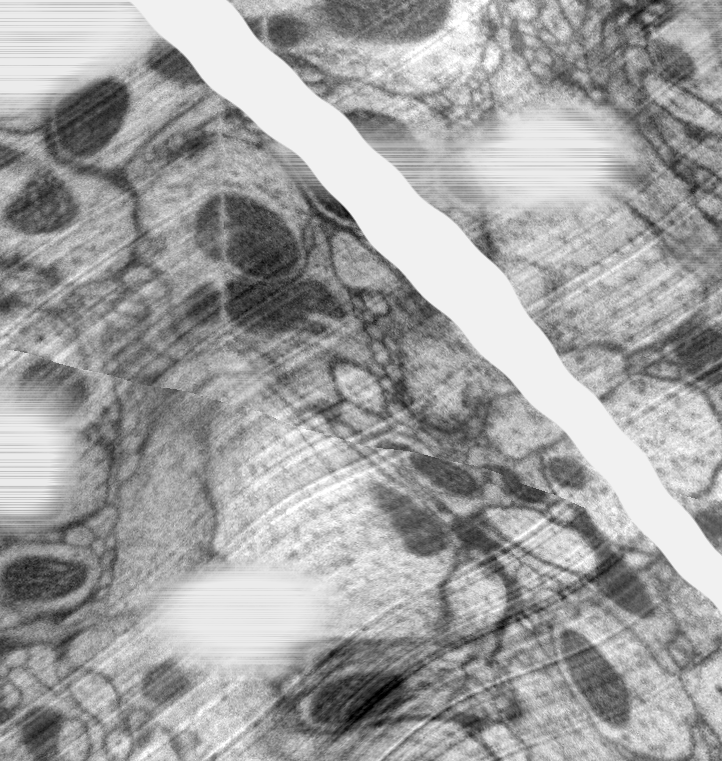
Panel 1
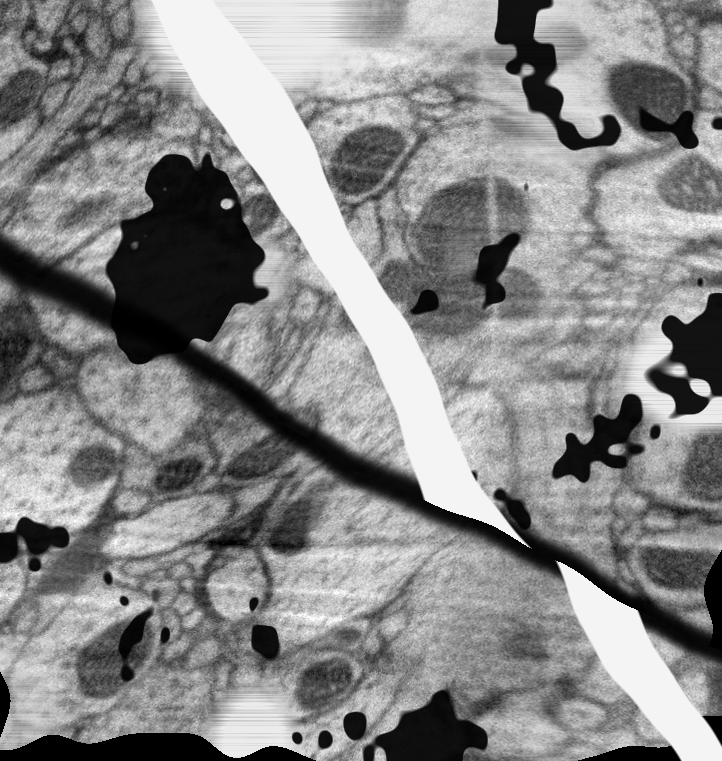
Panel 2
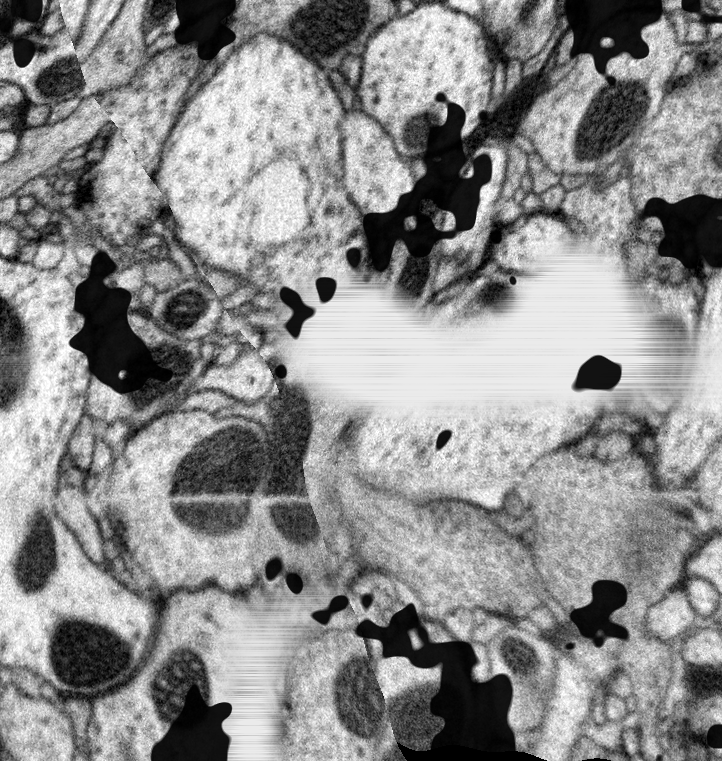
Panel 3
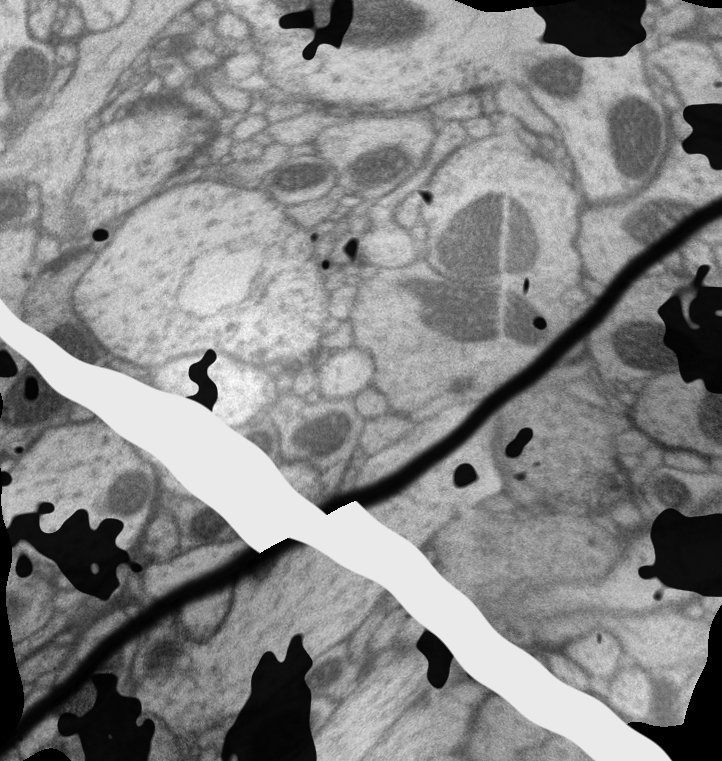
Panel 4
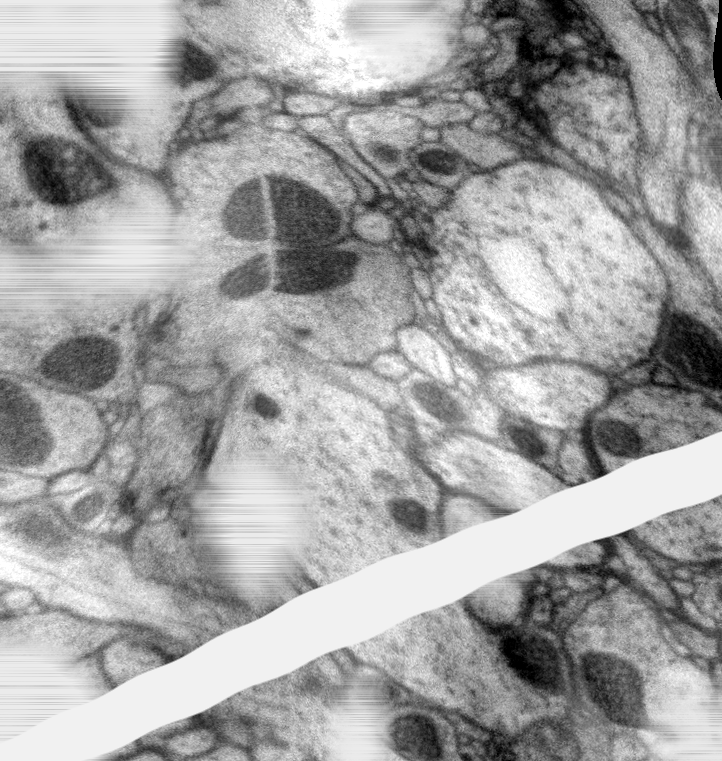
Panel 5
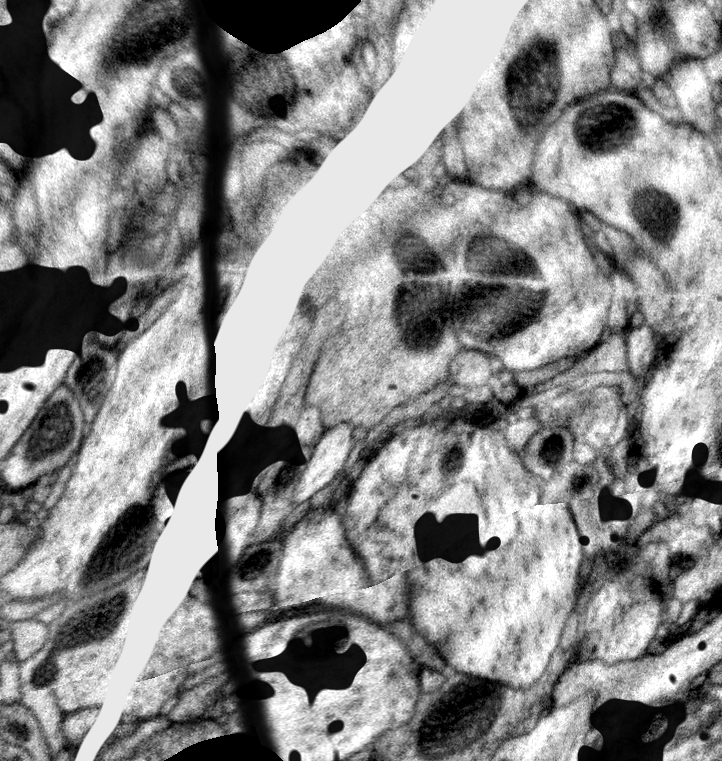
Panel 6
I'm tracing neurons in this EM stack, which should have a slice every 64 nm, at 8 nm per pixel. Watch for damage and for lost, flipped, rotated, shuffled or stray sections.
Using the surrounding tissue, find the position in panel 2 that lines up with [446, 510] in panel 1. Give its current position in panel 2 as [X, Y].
[269, 500]

